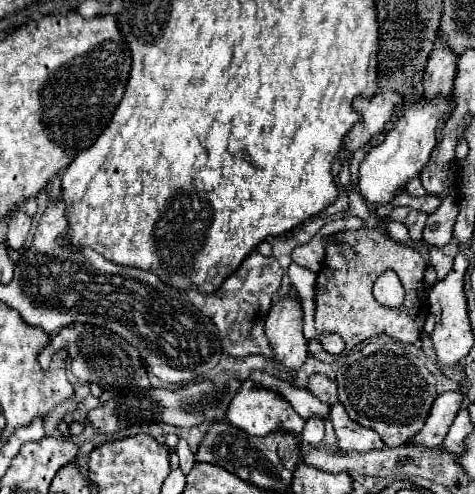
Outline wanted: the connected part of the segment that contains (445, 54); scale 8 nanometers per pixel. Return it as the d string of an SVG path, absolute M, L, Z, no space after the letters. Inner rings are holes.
M440 41L434 43L434 51L430 55L430 61L428 61L424 77L422 77L426 101L432 101L436 97L444 97L444 99L452 97L454 77L458 73L456 61L458 61L458 57L452 49L444 49L444 45Z

